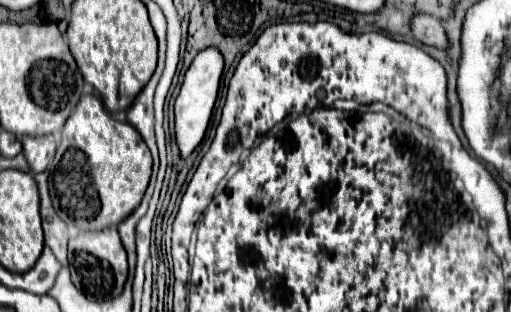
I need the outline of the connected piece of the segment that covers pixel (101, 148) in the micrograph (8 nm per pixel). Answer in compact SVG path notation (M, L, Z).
M95 94L81 96L75 112L67 118L63 126L61 146L57 148L51 166L49 192L53 208L63 222L79 226L83 230L103 230L109 226L117 226L119 220L127 218L139 206L143 192L149 184L151 164L153 160L147 144L129 122L113 120Z

